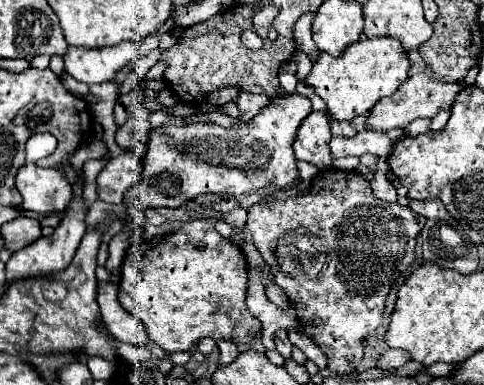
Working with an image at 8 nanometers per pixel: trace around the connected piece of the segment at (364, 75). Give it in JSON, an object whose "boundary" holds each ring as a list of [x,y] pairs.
{"boundary":[[[374,37],[352,43],[340,57],[320,53],[318,63],[304,81],[326,103],[326,113],[330,119],[352,121],[358,115],[368,115],[382,97],[394,95],[406,81],[408,71],[410,61],[402,51],[402,45],[390,37]]]}

